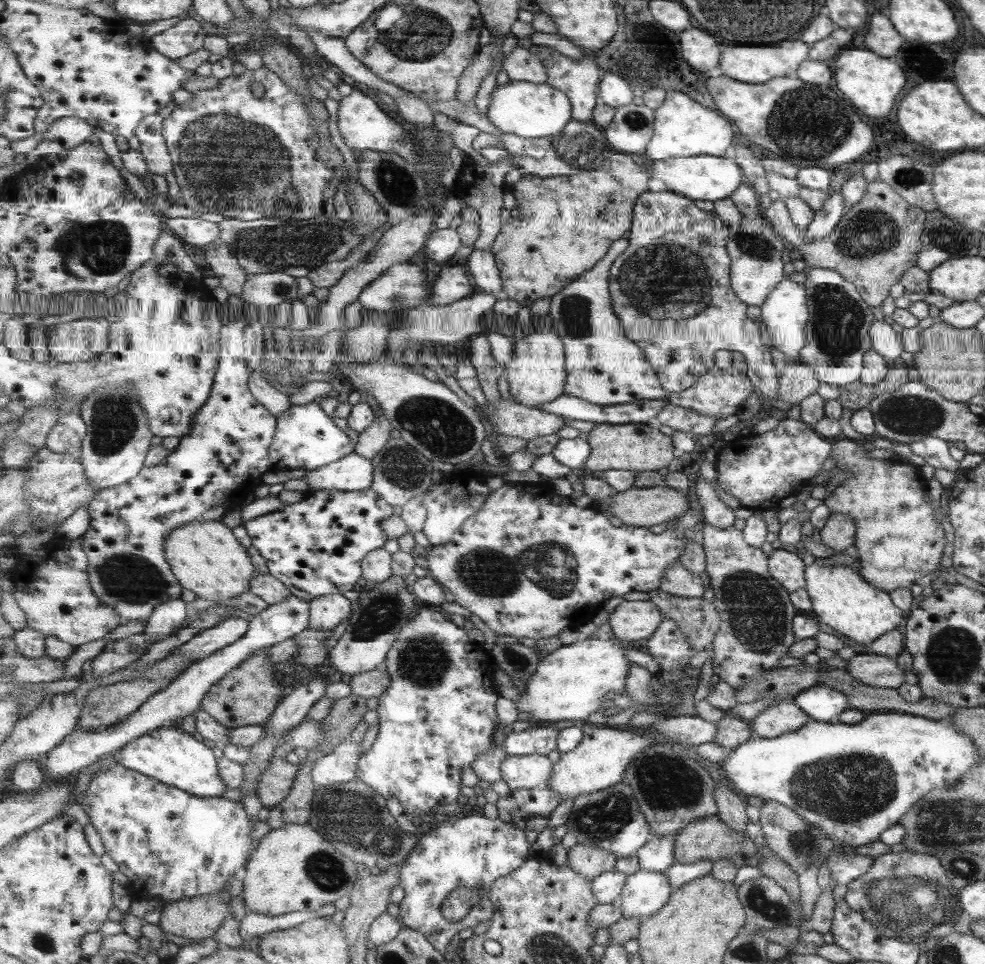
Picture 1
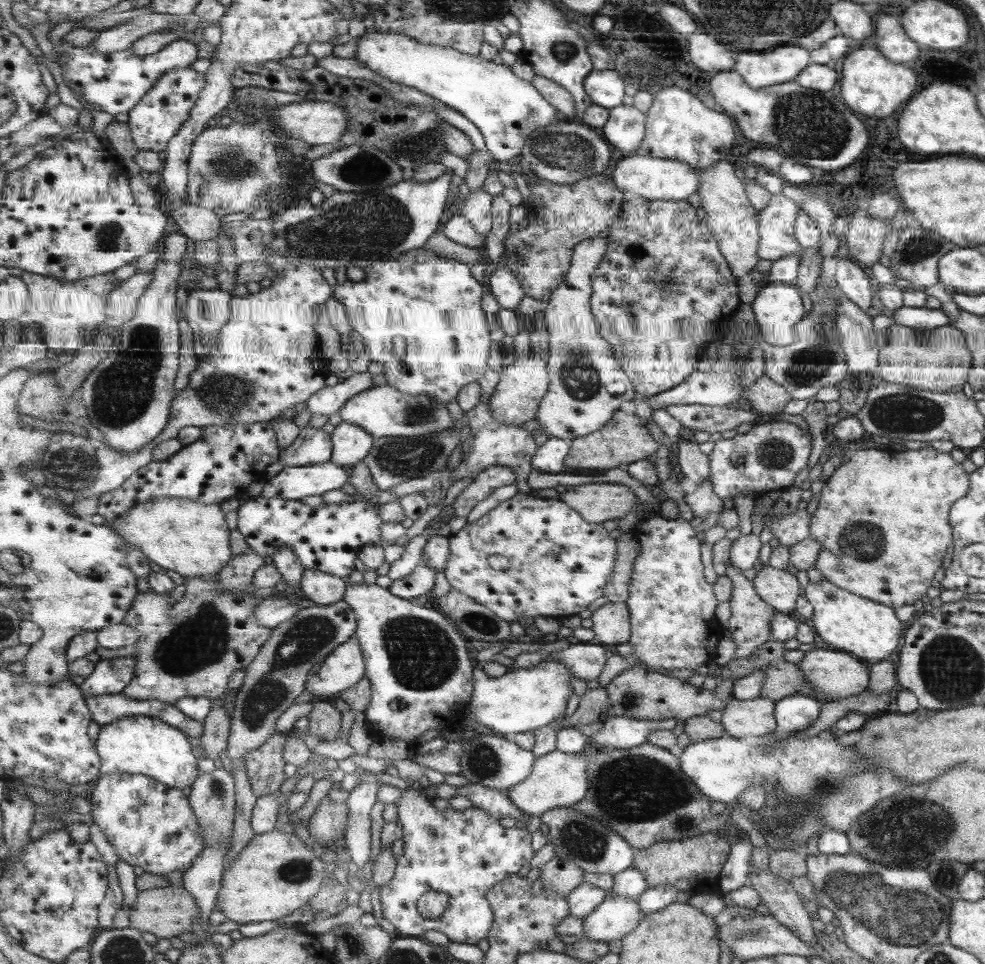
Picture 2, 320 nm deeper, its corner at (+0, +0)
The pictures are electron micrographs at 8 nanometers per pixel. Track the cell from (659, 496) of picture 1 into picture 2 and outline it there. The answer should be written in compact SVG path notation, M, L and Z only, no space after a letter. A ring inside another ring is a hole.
M598 482L579 484L573 490L559 494L558 499L581 512L591 524L623 518L635 502L639 502L638 496L628 486Z

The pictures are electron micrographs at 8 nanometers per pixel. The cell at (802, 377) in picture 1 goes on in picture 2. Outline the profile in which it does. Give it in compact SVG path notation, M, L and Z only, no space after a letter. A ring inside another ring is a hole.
M767 375L759 377L748 388L747 394L746 398L753 409L766 417L782 412L791 400L791 394L787 394L779 383L773 382Z

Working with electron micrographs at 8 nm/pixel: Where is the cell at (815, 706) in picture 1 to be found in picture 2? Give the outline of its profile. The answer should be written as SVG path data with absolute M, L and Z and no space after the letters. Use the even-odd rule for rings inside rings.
M789 695L775 702L775 721L779 728L795 731L805 730L813 724L819 712L819 701L805 695Z

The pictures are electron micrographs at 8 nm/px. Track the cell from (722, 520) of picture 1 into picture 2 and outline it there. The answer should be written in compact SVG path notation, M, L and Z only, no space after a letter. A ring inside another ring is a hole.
M689 440L679 442L678 464L685 475L682 478L682 487L686 492L693 492L701 481L710 479L710 458L699 450L699 443L694 444Z

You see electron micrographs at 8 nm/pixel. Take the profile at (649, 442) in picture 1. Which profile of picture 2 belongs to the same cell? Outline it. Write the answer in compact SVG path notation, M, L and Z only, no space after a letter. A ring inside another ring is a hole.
M619 410L601 430L593 434L576 438L571 442L569 454L565 457L565 464L569 468L588 468L591 470L601 469L603 472L617 468L621 464L646 459L647 456L655 455L660 444L653 440L653 436L647 430L645 419L634 414L627 414Z

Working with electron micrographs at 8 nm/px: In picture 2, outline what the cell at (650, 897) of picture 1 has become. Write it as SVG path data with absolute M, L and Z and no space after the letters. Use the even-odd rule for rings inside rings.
M608 894L605 899L589 916L584 918L584 932L579 938L590 938L591 940L611 942L622 938L633 932L642 922L645 914L637 900L627 899L627 897L613 897Z

